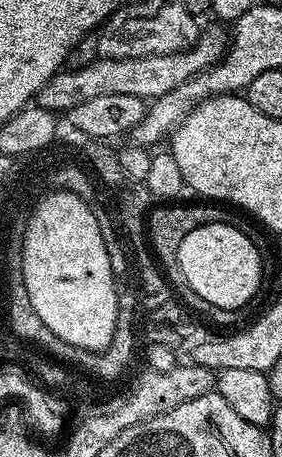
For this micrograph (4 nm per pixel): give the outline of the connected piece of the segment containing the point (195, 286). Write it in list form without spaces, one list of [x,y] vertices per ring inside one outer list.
[[[208,223],[188,231],[179,249],[180,271],[188,287],[216,308],[240,311],[251,304],[262,285],[264,262],[251,239],[228,223]]]

